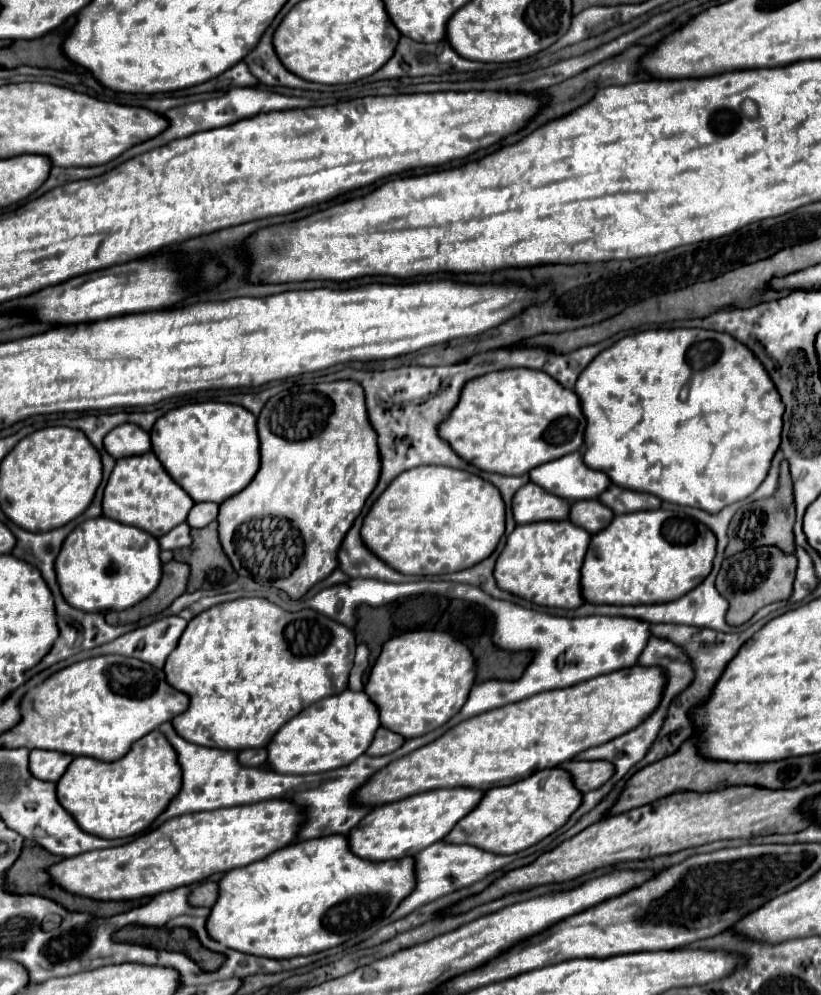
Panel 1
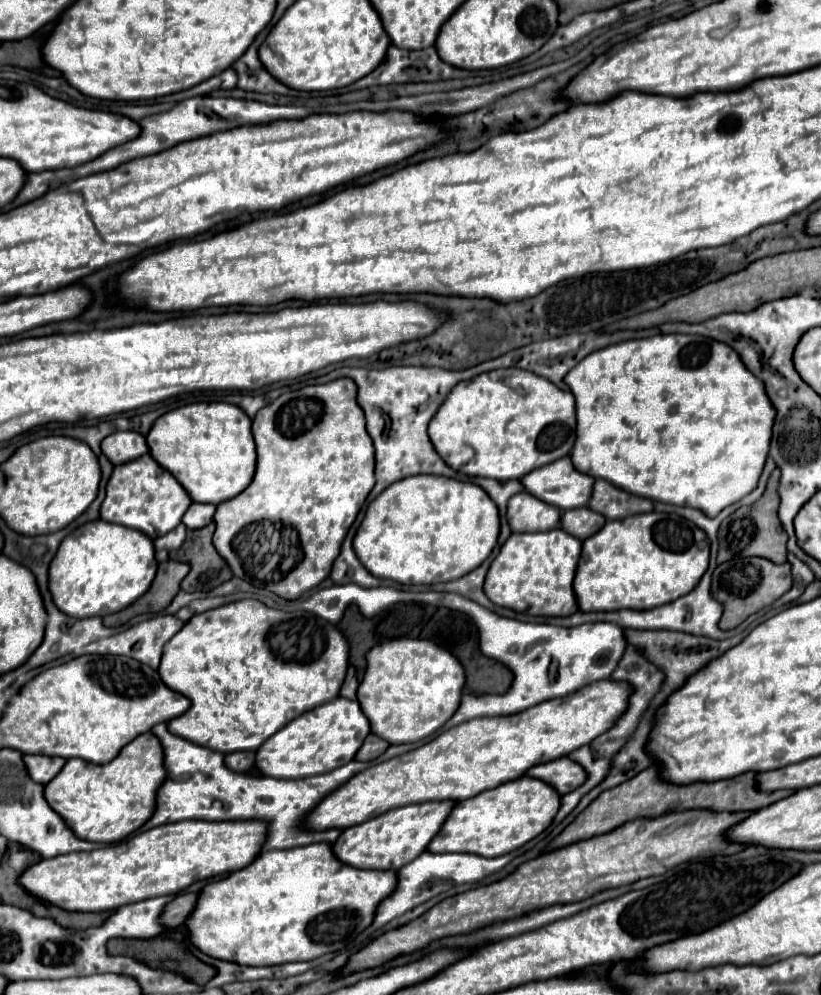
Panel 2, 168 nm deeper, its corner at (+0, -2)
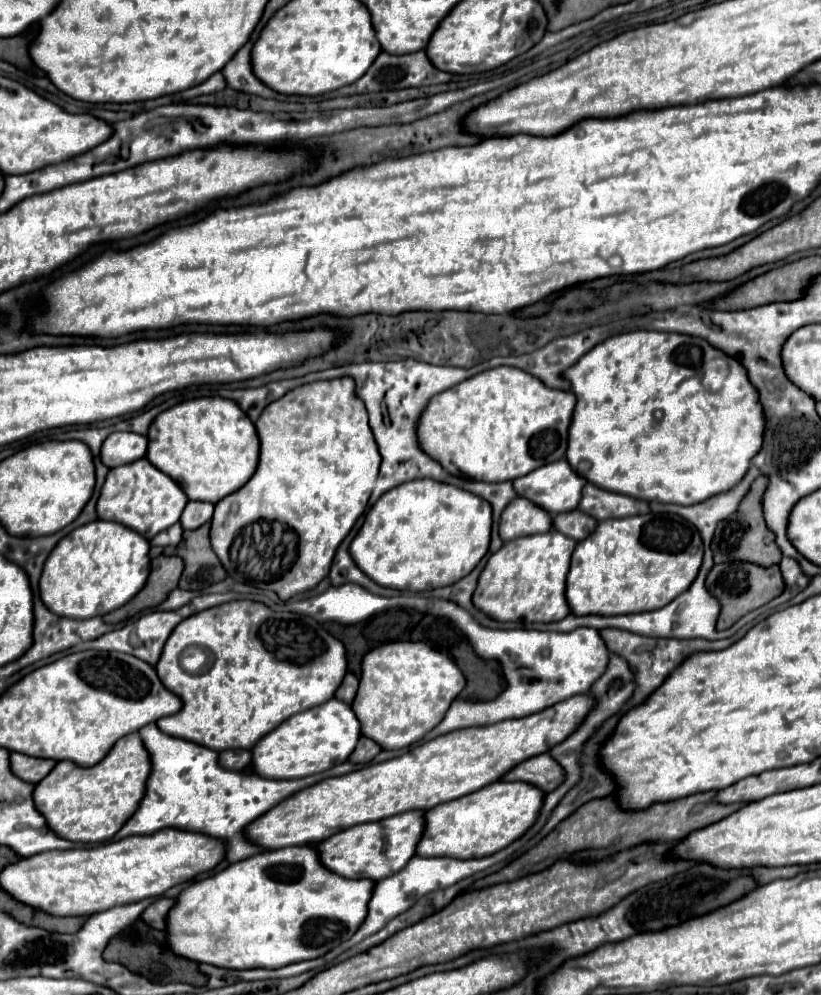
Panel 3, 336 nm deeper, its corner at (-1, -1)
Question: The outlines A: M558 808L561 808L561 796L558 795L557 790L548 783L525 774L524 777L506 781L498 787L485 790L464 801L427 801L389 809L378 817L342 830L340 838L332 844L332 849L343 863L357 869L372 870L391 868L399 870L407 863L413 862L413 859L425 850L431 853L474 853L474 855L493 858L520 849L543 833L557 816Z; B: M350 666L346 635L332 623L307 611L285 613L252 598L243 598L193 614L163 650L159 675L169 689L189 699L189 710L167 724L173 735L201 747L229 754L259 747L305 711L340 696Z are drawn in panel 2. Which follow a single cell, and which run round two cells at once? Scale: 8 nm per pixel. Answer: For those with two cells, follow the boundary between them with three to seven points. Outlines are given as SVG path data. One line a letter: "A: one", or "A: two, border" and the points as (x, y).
A: two, border (456, 802), (438, 832), (428, 843), (427, 849)
B: one

